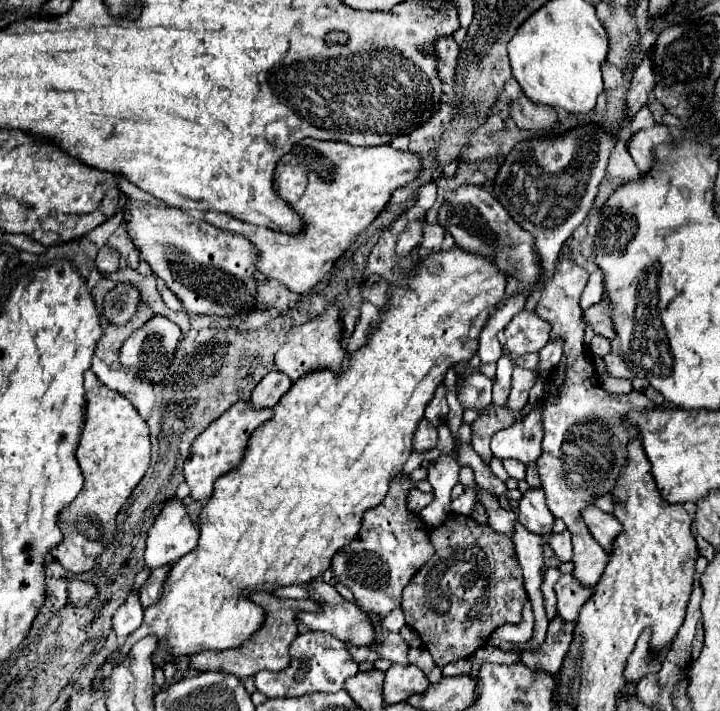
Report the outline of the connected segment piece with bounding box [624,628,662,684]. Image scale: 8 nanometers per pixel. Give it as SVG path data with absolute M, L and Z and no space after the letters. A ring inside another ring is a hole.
M644 628L644 632L640 634L634 652L630 654L628 662L626 662L626 670L624 670L624 680L626 684L638 684L646 674L650 672L660 672L662 662L660 662L660 654L656 650L652 650L650 646L650 628Z

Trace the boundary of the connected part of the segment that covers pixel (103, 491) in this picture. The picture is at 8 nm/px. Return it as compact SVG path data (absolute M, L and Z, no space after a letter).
M88 370L84 376L84 388L88 400L86 422L76 458L86 482L76 500L64 508L64 512L60 512L58 524L64 538L58 548L50 550L54 560L58 560L72 574L94 568L102 548L114 540L116 514L126 504L128 496L142 480L150 464L148 424L130 404L130 400L106 388L92 370Z

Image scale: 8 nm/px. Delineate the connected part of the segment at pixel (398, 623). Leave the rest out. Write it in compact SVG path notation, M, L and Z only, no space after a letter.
M400 608L392 610L392 612L384 618L384 626L386 626L388 630L394 630L394 632L400 632L400 628L402 628L404 624L406 624L406 622L404 622L404 616L402 616L402 610L400 610Z

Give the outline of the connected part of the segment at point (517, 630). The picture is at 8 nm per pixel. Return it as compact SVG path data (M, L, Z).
M527 602L523 608L522 621L517 625L501 626L489 638L488 644L498 647L502 642L526 643L530 640L534 629L534 615L531 602Z

